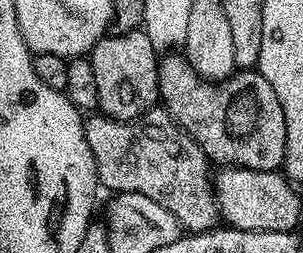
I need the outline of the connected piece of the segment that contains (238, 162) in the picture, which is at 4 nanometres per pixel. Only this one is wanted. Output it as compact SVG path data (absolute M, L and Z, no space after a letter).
M183 55L164 56L159 63L159 96L162 108L200 145L208 162L219 167L238 167L270 173L283 169L283 160L287 154L285 111L281 107L281 99L277 99L277 91L269 87L269 79L265 79L257 71L235 71L218 87L212 87L195 73Z

